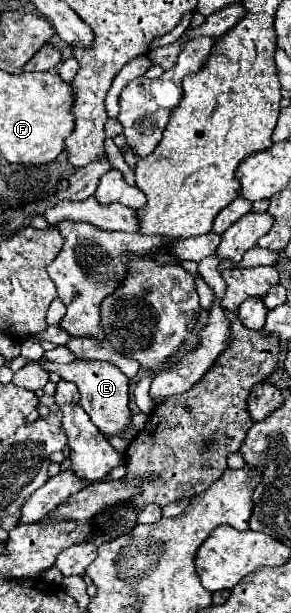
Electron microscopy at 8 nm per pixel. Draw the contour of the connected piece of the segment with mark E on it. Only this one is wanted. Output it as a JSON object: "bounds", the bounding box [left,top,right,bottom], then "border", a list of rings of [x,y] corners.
{"bounds":[32,360,130,434],"border":[[[32,360],[34,364],[42,366],[46,372],[60,374],[62,380],[74,382],[80,392],[80,406],[86,410],[90,420],[102,434],[120,434],[130,426],[130,410],[128,410],[128,378],[120,372],[118,366],[112,362],[102,360],[74,360],[68,364],[58,364],[50,360]]]}

